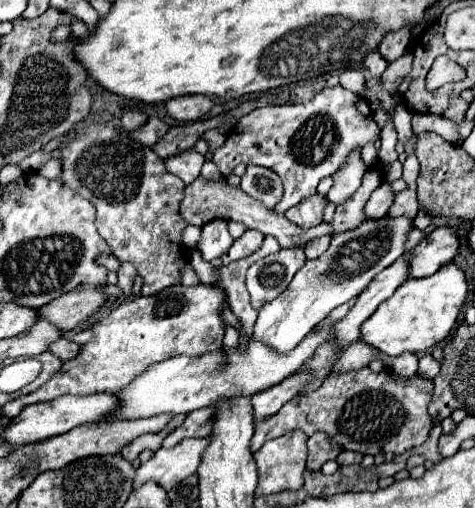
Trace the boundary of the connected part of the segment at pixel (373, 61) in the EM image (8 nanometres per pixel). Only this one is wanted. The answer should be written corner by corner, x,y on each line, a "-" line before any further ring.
373,51
373,53
369,53
369,57
365,59
365,67
367,67
367,71
369,71
371,77
379,77
379,75
383,73
383,69
387,67
387,63
385,63
385,59
383,59
377,51

